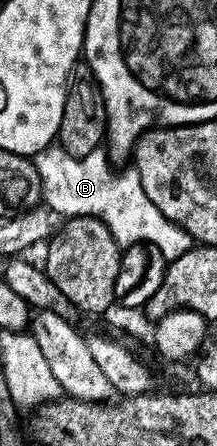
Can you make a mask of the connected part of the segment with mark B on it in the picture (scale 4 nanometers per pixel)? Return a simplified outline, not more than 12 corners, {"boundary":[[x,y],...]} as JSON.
{"boundary":[[60,148],[32,165],[42,198],[67,219],[100,219],[122,248],[168,260],[192,245],[148,200],[133,168]]}

